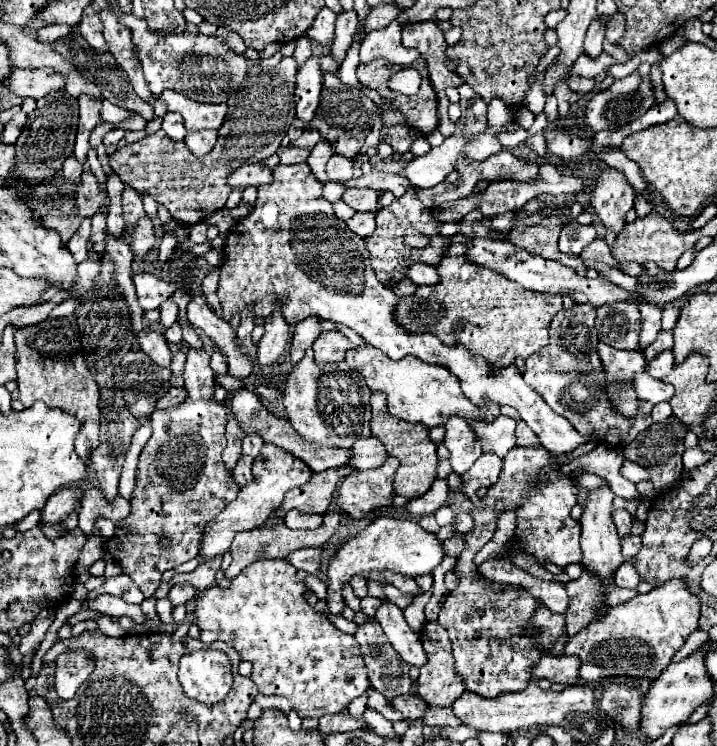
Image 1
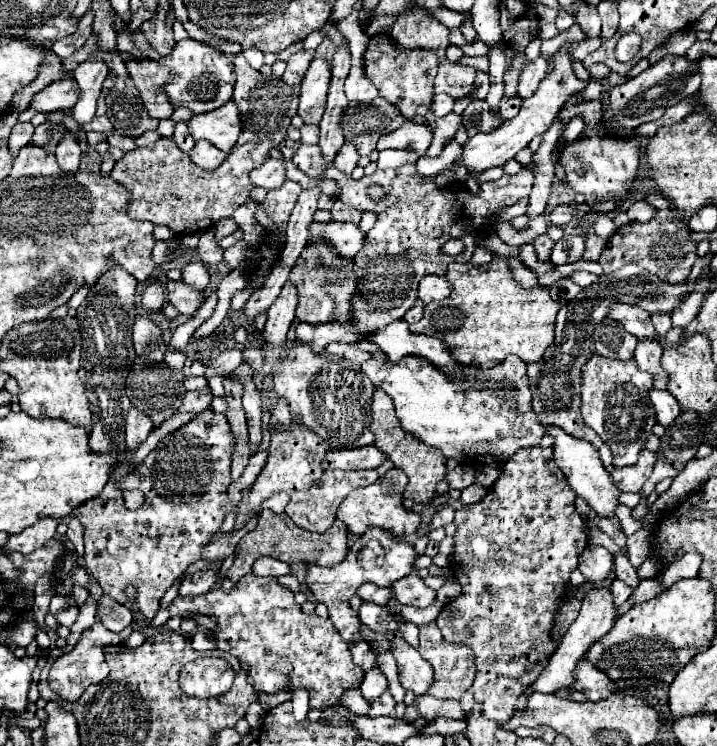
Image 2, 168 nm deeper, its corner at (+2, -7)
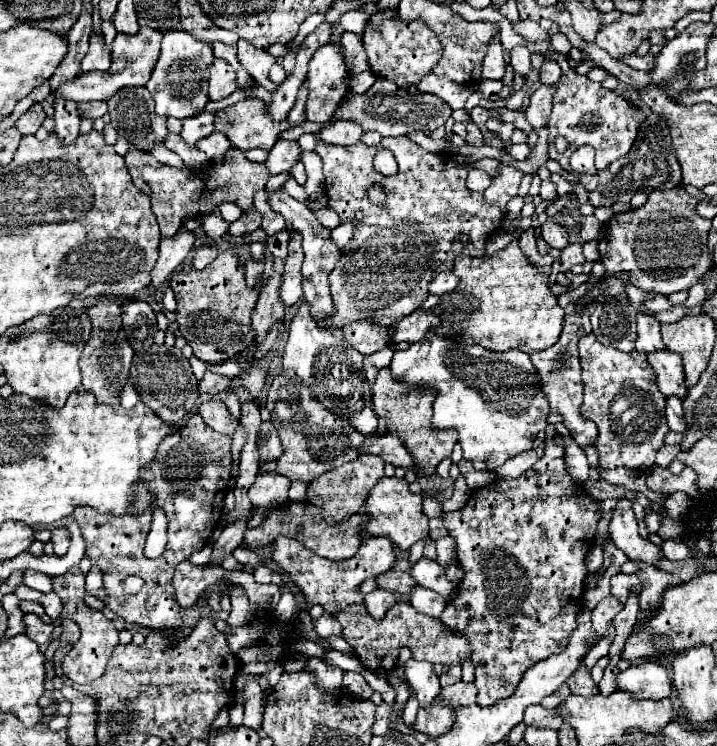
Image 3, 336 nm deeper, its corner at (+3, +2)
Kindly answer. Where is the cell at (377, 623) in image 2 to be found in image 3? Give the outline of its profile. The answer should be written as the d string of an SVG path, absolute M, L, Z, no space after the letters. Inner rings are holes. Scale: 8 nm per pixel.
M375 589L365 597L365 609L373 619L383 619L387 615L387 611L393 607L395 603L395 595L383 589Z

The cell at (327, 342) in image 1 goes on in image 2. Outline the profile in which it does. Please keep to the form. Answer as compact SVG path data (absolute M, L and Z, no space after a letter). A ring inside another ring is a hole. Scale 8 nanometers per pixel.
M332 342L332 344L326 346L326 350L332 352L332 354L338 354L338 356L344 356L348 360L354 360L354 362L364 362L364 360L370 360L372 358L372 352L364 352L358 346L354 346L354 344Z

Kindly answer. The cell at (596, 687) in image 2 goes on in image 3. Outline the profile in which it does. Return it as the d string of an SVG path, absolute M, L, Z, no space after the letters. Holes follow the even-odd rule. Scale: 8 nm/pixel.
M641 663L631 665L627 671L621 671L615 675L617 689L633 695L633 699L665 699L671 695L671 681L667 675L667 669L657 663Z

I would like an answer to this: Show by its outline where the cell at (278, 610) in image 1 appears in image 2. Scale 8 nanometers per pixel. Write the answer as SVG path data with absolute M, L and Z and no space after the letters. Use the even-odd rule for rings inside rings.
M250 572L242 576L230 592L214 588L206 594L194 596L194 610L212 612L212 620L216 620L220 626L216 630L216 646L246 662L250 666L248 674L254 682L254 688L264 690L266 694L272 694L280 688L294 690L304 686L310 692L310 708L324 708L338 704L346 688L358 688L362 682L364 672L352 662L352 652L334 628L332 620L320 618L316 614L306 616L296 604L294 592L280 586L276 578L260 578Z

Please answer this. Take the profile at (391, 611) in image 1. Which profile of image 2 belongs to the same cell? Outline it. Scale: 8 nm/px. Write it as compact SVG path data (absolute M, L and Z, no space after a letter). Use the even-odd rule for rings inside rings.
M386 632L390 646L392 646L392 654L398 662L398 676L400 676L400 684L406 690L412 690L416 696L422 696L428 692L428 688L434 682L434 670L432 664L426 662L416 648L408 646L398 632Z

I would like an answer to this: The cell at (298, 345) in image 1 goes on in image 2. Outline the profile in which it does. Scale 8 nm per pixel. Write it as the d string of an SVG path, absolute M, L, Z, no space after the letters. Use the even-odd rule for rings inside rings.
M302 144L294 158L292 158L294 166L298 166L306 176L310 178L330 178L338 184L340 192L338 192L338 200L342 200L344 204L350 204L354 208L358 208L358 204L364 204L364 210L370 210L376 214L376 224L374 228L366 234L366 240L364 240L364 248L358 252L358 256L354 256L354 278L358 288L356 292L352 294L350 302L350 320L352 320L352 330L344 330L340 324L318 324L318 326L312 326L312 324L306 324L306 322L300 322L298 328L296 328L296 336L310 344L312 350L320 352L322 348L326 348L330 342L334 340L340 340L340 342L362 342L364 338L368 338L370 334L374 334L378 328L384 328L396 320L400 320L418 300L418 282L420 278L428 276L428 274L446 274L446 268L450 262L470 262L472 254L474 254L474 248L466 248L462 254L458 256L448 256L448 254L442 254L442 246L446 240L450 238L476 238L478 234L484 234L488 228L490 228L490 218L494 214L498 214L502 208L506 206L512 206L516 204L518 200L522 198L528 198L530 196L530 190L532 190L532 182L534 182L534 174L532 170L528 168L522 168L516 176L508 176L504 174L500 180L496 182L484 182L480 184L480 192L478 194L472 194L470 190L466 190L464 186L460 184L454 184L454 188L448 184L448 186L438 186L432 178L424 178L416 172L416 164L406 164L406 166L400 166L400 168L390 168L390 170L376 170L376 174L372 176L364 176L360 180L352 180L348 174L342 174L340 170L334 168L334 162L332 160L326 160L322 156L322 150L320 146L308 146L308 144ZM370 184L380 184L386 192L388 192L388 198L380 204L374 204L368 196L366 196L366 186Z

